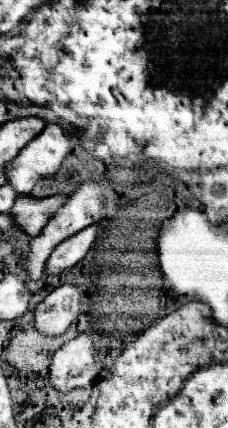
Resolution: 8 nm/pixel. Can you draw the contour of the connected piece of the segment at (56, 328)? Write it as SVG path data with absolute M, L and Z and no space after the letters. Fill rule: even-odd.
M61 285L51 291L45 301L35 307L33 327L43 335L63 335L65 329L79 317L81 291L73 285Z

